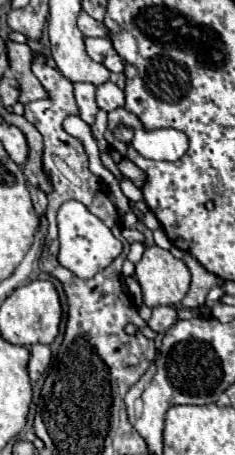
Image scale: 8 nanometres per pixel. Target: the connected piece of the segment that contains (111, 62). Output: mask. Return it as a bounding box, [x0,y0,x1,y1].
[103,54,123,74]

